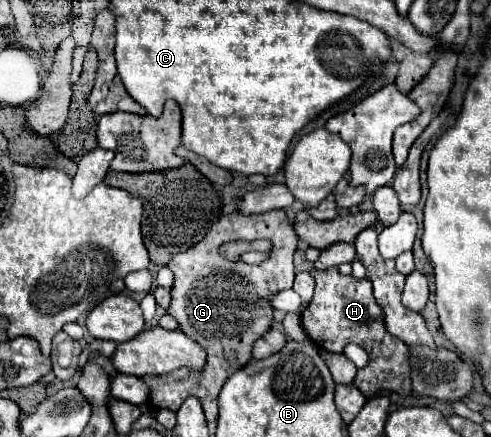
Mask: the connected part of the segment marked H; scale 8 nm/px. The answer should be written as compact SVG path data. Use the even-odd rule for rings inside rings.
M338 268L330 270L312 270L310 272L316 280L316 290L312 302L302 312L302 326L308 338L326 352L342 352L348 344L358 344L368 352L368 364L358 370L356 386L362 390L366 398L372 398L380 392L396 392L402 396L412 394L412 380L410 380L410 354L404 342L392 338L384 326L382 308L376 304L372 296L372 286L368 278L354 278L342 276Z

